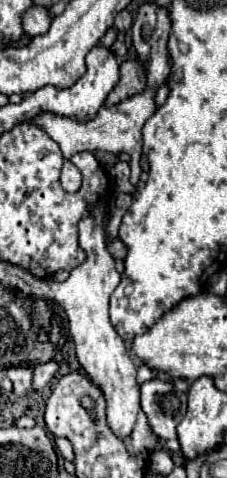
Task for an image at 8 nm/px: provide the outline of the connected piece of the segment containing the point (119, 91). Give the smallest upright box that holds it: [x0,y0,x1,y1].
[105,61,147,105]

